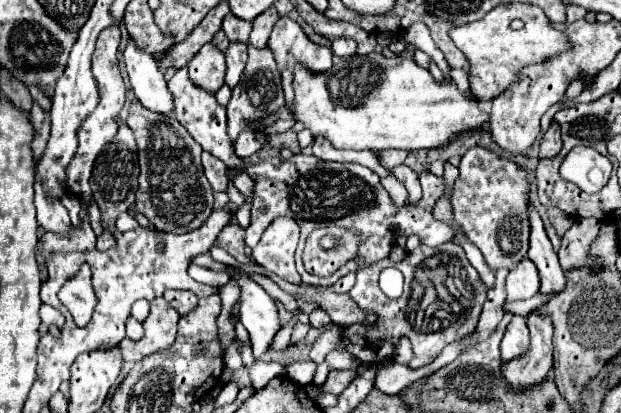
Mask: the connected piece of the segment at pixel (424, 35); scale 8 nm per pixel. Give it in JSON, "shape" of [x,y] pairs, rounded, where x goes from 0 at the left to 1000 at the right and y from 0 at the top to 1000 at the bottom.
{"shape":[[[663,56],[663,61],[654,70],[651,94],[654,94],[660,109],[667,109],[670,119],[683,123],[686,133],[699,138],[702,153],[705,153],[705,162],[709,162],[709,172],[715,177],[715,191],[725,196],[725,182],[721,182],[721,177],[725,177],[725,157],[721,157],[718,138],[712,133],[712,123],[709,123],[709,119],[702,114],[702,104],[696,99],[692,75],[689,75],[689,65],[686,65],[683,56]]]}

